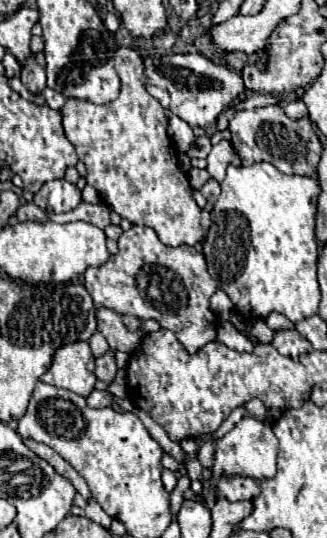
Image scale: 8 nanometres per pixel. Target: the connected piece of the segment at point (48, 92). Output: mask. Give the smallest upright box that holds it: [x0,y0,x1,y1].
[41,87,67,109]

